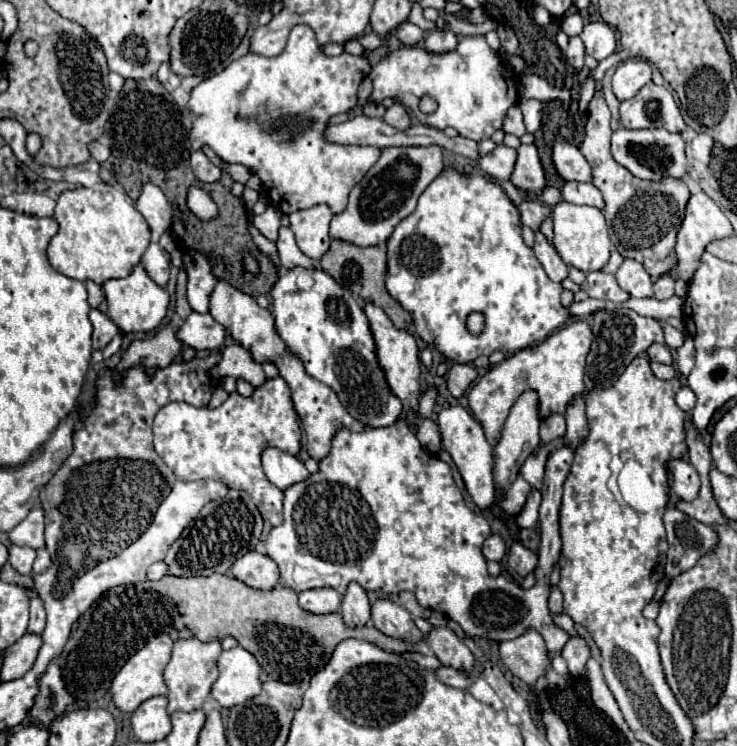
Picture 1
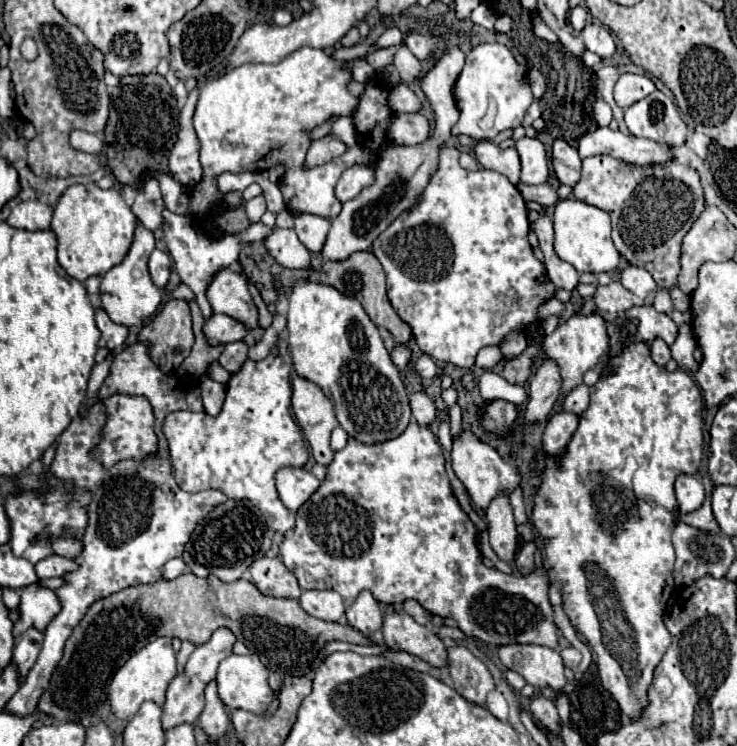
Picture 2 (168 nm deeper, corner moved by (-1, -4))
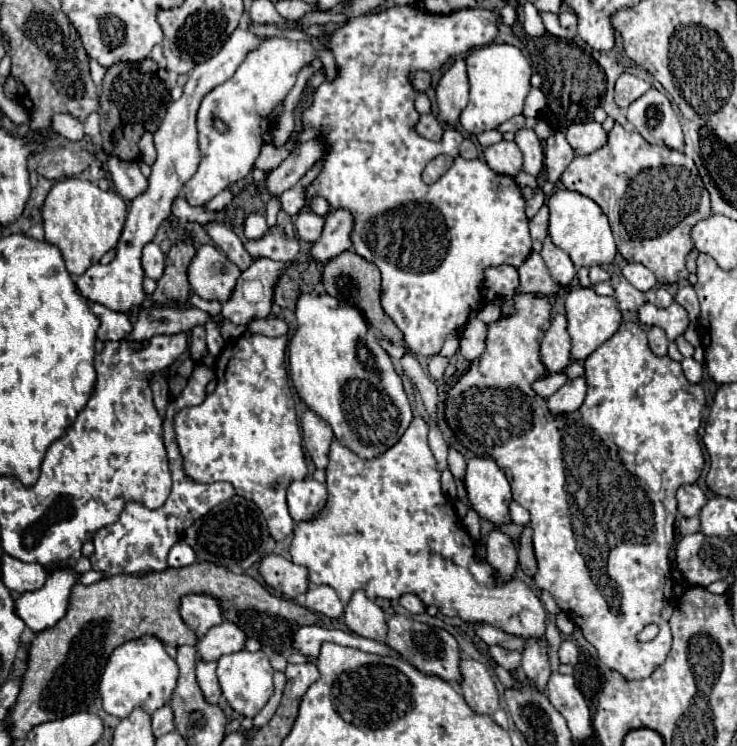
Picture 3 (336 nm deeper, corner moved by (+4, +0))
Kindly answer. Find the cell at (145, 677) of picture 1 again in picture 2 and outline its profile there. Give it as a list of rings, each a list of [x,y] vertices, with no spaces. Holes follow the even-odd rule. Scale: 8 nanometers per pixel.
[[[158,637],[156,641],[144,645],[138,653],[134,653],[114,675],[110,689],[108,689],[108,699],[112,713],[118,719],[130,719],[136,715],[140,705],[144,701],[154,701],[156,705],[164,705],[164,695],[166,687],[170,681],[176,677],[176,653],[172,649],[172,639],[170,637]]]

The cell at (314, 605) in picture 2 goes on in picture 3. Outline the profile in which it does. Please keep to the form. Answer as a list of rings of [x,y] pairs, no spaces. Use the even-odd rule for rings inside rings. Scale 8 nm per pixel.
[[[329,585],[309,587],[309,591],[305,595],[305,607],[311,609],[313,613],[321,613],[331,619],[343,615],[343,605],[341,605],[335,589]]]

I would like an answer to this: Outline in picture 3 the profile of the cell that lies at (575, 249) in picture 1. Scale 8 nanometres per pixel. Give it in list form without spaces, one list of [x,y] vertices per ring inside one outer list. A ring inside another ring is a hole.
[[[559,189],[549,197],[547,207],[549,207],[549,215],[551,215],[549,217],[549,235],[551,235],[553,243],[571,257],[571,261],[577,269],[613,263],[617,249],[615,249],[615,241],[613,241],[613,235],[609,229],[609,221],[607,221],[607,215],[601,211],[601,207],[593,199],[589,199],[581,193],[569,191],[569,189]]]

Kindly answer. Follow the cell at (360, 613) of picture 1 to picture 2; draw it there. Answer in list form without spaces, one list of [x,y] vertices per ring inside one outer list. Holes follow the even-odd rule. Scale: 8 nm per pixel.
[[[362,591],[358,599],[346,609],[348,623],[364,635],[372,635],[382,627],[382,611],[380,603],[372,597],[370,591]]]

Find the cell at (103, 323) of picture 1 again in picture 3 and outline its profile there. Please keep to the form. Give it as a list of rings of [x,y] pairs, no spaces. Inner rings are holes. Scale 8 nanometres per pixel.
[[[99,303],[91,305],[91,311],[99,317],[101,321],[101,327],[97,331],[97,339],[101,339],[103,343],[105,341],[121,341],[127,333],[131,333],[131,323],[127,321],[127,315],[125,313],[117,313],[117,311],[111,311]]]

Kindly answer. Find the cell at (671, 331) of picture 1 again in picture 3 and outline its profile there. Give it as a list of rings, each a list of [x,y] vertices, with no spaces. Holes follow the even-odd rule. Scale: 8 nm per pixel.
[[[689,357],[689,359],[683,359],[681,365],[683,365],[685,377],[687,377],[691,383],[699,383],[699,381],[701,381],[701,377],[703,377],[703,365],[701,365],[699,361],[695,361],[693,357]]]

